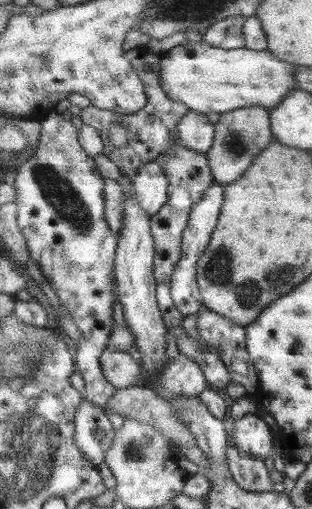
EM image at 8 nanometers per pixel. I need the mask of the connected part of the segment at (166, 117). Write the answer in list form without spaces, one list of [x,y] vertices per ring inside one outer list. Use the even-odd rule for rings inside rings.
[[[142,45],[128,50],[126,56],[145,83],[147,106],[138,113],[126,115],[111,113],[91,103],[81,110],[80,117],[83,124],[95,127],[101,133],[104,140],[103,154],[114,162],[122,173],[133,177],[139,172],[140,167],[150,162],[160,161],[172,149],[175,144],[175,129],[189,109],[187,105],[170,99],[162,90],[159,74],[162,54],[152,53],[146,45]],[[114,123],[119,123],[128,129],[128,143],[124,147],[119,148],[111,141],[111,129]]]

